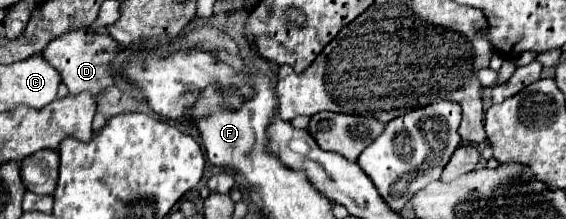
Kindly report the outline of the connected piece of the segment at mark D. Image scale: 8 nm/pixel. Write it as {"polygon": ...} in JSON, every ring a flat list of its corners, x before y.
{"polygon":[[80,28,80,30,72,30,68,34,62,34,60,38,52,40,44,48,42,56,46,62,50,62,62,74,62,82,66,82,70,94,90,92,92,96,98,96,106,88,114,86,110,56,114,56,118,50,120,50,120,44,114,42,112,36,98,34,90,28]]}

